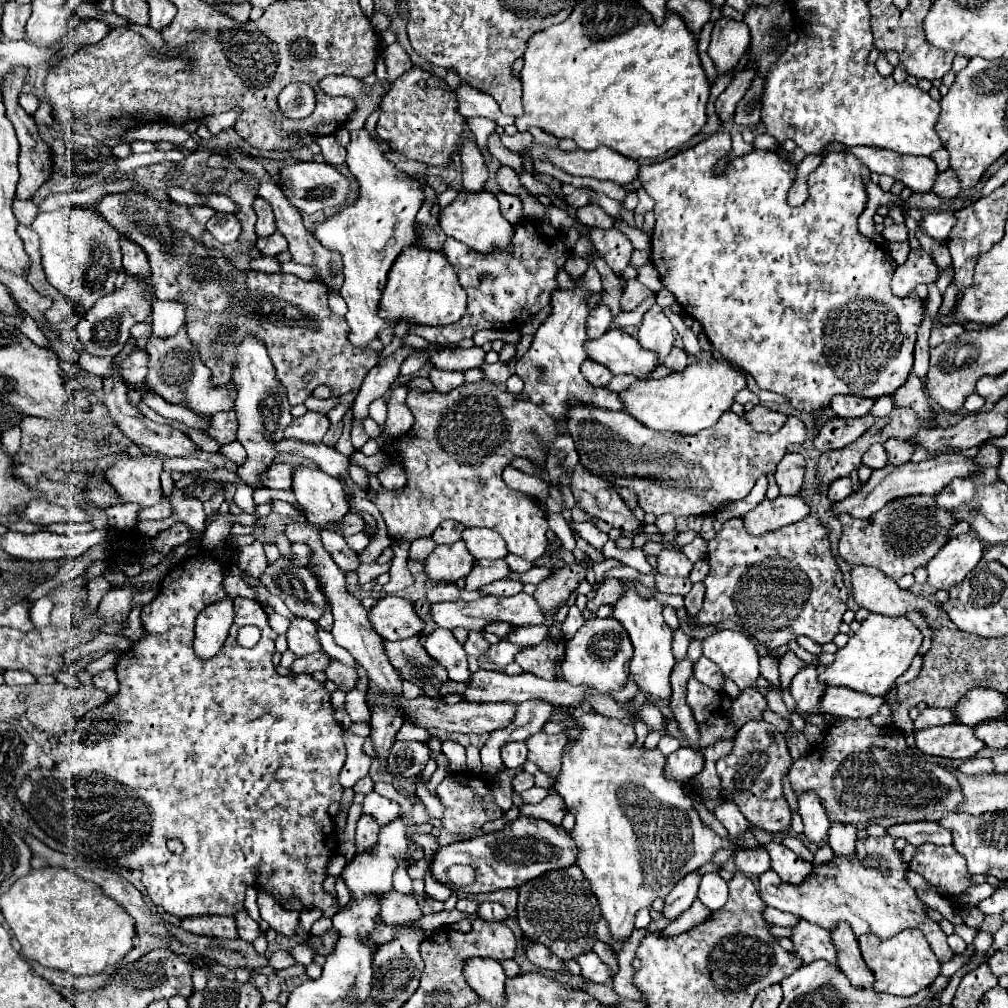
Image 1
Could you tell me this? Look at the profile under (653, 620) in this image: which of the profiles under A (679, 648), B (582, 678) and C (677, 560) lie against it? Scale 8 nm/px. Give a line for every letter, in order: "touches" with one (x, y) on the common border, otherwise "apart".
A: touches (671, 647)
B: touches (630, 641)
C: apart

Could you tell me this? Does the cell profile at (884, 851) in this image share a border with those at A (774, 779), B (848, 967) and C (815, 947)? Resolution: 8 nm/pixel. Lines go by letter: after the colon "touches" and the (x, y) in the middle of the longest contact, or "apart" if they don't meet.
A: apart
B: touches (848, 923)
C: touches (814, 924)

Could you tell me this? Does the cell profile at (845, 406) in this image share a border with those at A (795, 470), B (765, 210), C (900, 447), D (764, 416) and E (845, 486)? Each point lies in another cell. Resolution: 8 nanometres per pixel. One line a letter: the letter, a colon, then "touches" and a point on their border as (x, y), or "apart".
A: apart
B: touches (852, 395)
C: apart
D: apart
E: apart

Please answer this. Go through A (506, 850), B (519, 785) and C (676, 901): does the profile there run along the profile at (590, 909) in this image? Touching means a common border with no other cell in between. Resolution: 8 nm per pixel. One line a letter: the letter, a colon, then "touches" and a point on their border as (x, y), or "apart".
A: touches (546, 873)
B: apart
C: apart

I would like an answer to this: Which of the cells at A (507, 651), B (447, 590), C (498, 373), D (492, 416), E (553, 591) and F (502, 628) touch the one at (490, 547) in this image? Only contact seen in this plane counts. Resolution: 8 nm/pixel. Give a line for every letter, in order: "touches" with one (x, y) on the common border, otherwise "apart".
A: apart
B: apart
C: apart
D: touches (494, 531)
E: apart
F: apart

